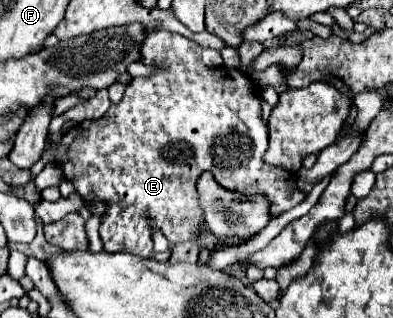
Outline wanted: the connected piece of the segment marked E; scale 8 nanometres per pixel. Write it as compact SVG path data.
M167 30L147 34L141 48L141 62L153 62L165 66L165 70L151 78L133 78L119 104L111 106L99 120L85 120L79 126L75 124L69 128L55 150L55 162L63 168L65 180L75 186L75 192L85 202L101 200L109 204L109 212L99 228L106 252L127 252L150 258L153 256L153 230L161 230L171 244L193 240L207 246L207 250L241 246L243 240L239 238L227 238L221 242L209 232L197 194L197 180L203 172L211 172L227 190L265 196L271 216L279 216L283 210L305 200L307 194L299 190L293 172L269 166L263 160L267 150L267 126L261 122L261 98L255 94L257 88L249 76L225 66L207 68L201 60L201 46L197 42Z

